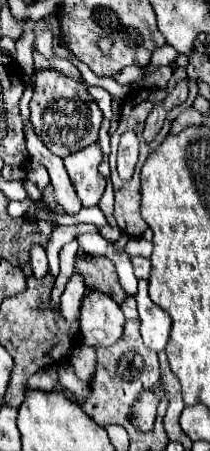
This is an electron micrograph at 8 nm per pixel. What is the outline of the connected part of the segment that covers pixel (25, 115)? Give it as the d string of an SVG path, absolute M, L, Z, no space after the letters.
M31 83L29 89L25 89L23 96L20 100L19 109L20 109L20 114L24 125L30 118L29 102L33 95L33 89L34 89L34 84Z

